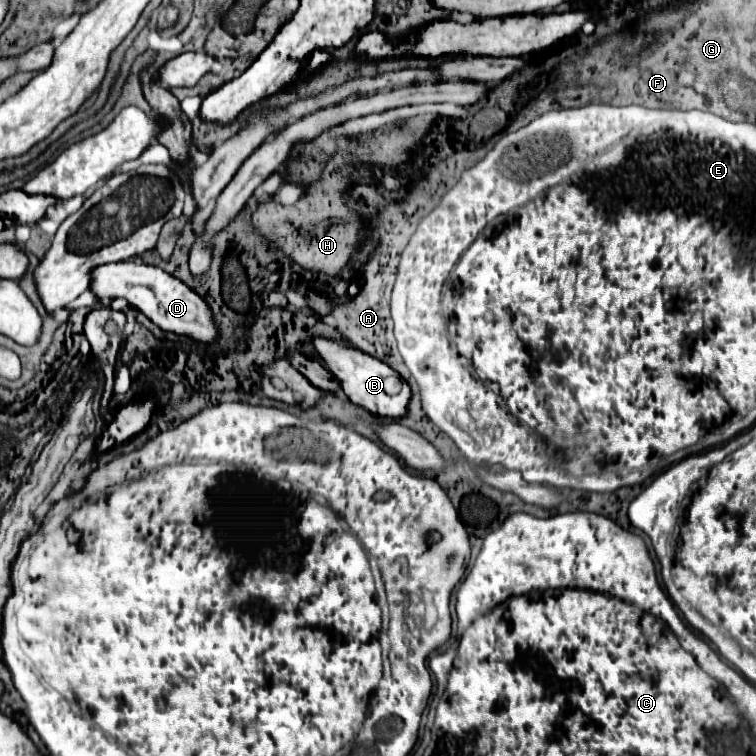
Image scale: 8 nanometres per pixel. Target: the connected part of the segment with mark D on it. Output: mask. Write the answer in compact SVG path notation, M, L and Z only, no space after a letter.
M139 259L99 265L93 271L91 291L103 305L109 305L113 299L125 299L131 307L143 311L143 315L147 315L163 331L185 335L199 343L211 343L219 339L219 325L215 325L215 317L211 317L211 309L207 309L205 301L177 277Z

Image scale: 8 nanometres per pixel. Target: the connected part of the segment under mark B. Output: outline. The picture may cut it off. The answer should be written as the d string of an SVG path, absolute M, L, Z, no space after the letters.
M313 339L313 347L317 355L327 363L329 371L339 379L341 389L349 397L351 403L367 409L371 415L381 419L403 419L409 413L409 401L411 401L411 387L399 373L395 373L389 365L383 361L337 341L331 339Z

